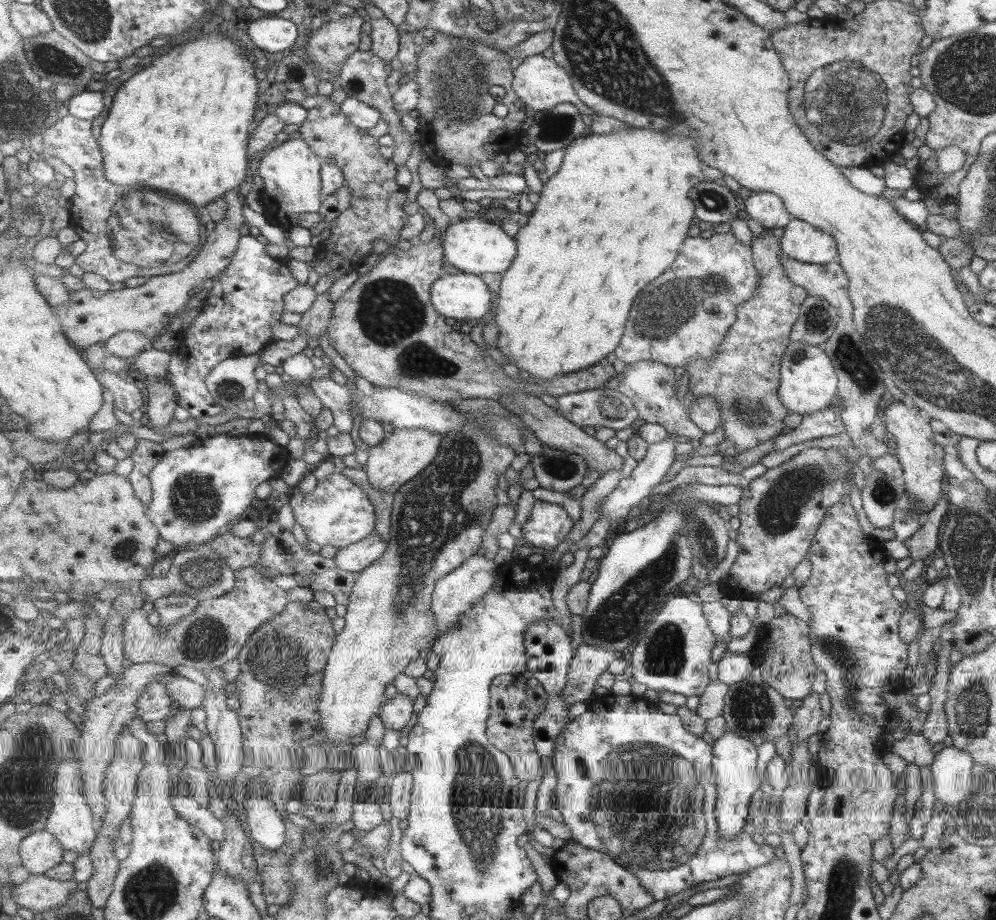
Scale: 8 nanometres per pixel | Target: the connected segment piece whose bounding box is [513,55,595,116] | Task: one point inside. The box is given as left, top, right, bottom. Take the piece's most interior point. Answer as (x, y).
(542, 83)

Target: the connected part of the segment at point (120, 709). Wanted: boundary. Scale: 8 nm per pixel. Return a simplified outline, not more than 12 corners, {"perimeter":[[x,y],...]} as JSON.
{"perimeter":[[159,661],[131,665],[84,707],[82,791],[98,829],[107,816],[105,775],[117,739],[138,714],[138,700]]}

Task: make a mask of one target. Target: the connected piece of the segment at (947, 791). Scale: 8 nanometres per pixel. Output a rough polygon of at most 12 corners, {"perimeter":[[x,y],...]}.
{"perimeter":[[937,749],[929,765],[945,821],[971,794],[967,751]]}

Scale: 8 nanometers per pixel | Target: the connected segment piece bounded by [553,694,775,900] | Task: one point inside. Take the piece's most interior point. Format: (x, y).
(623, 748)

